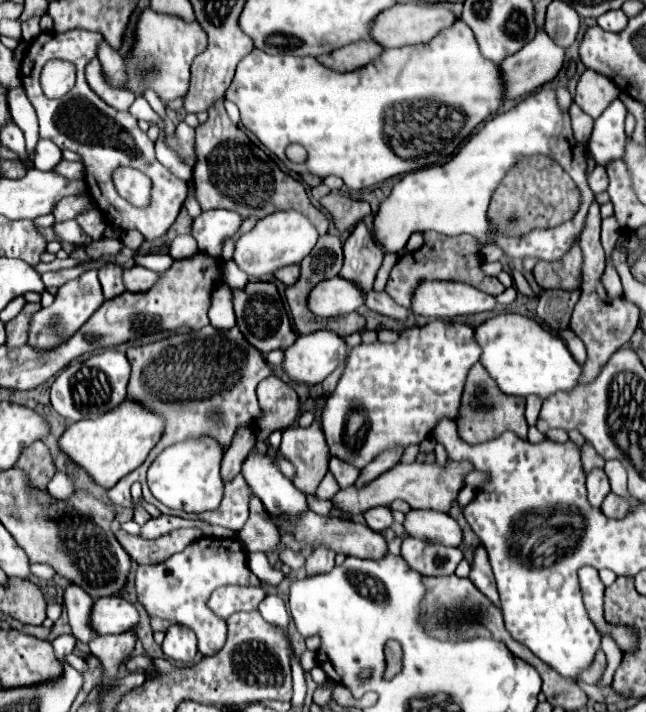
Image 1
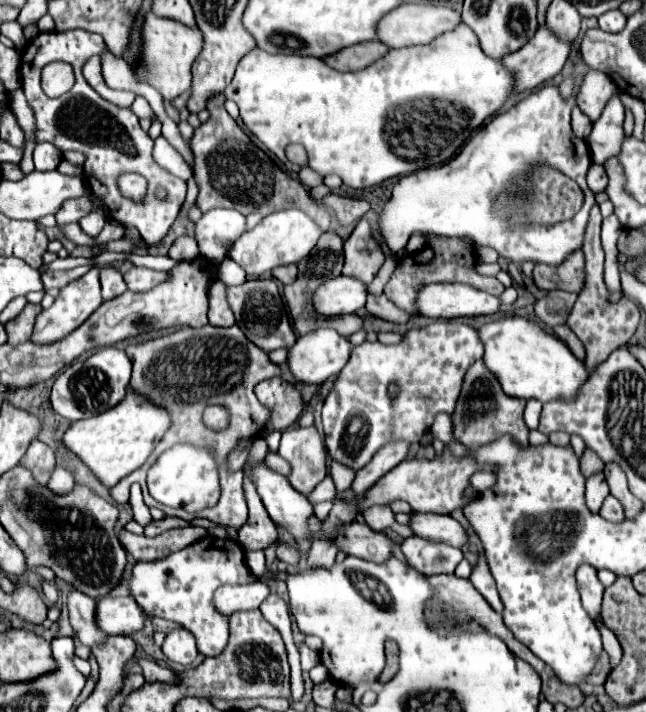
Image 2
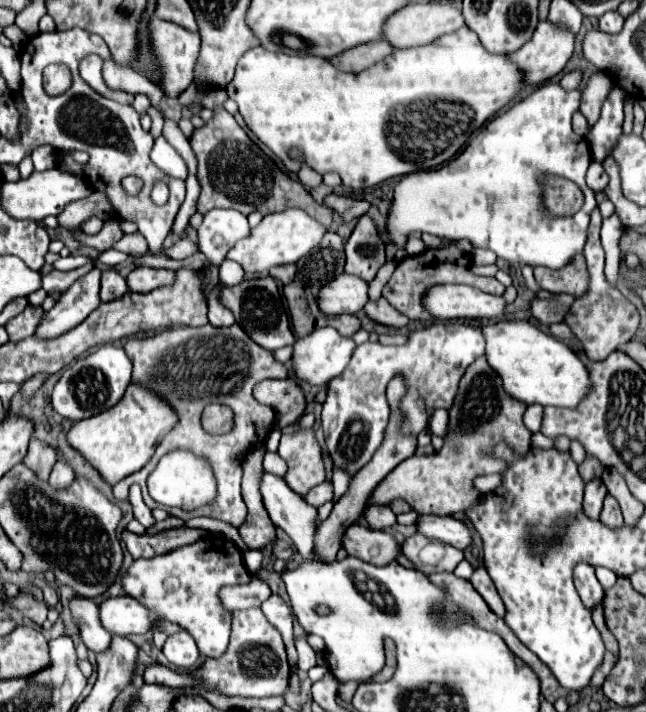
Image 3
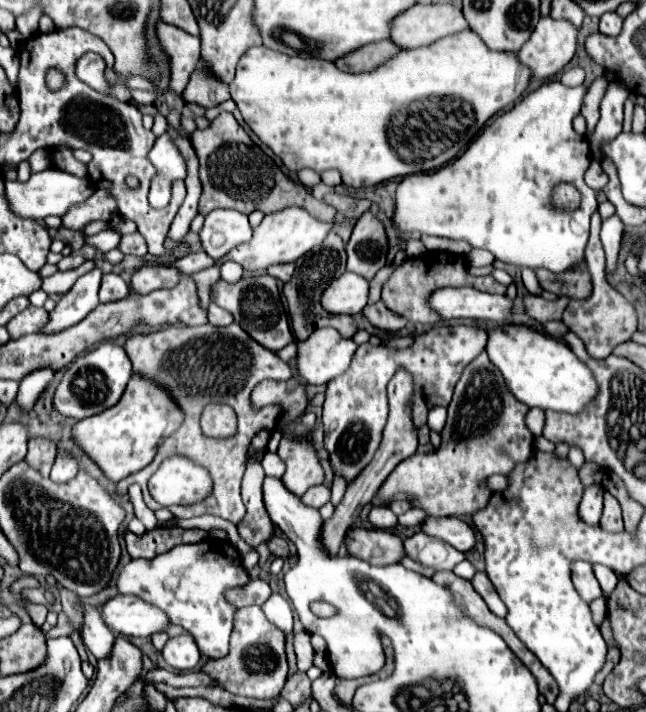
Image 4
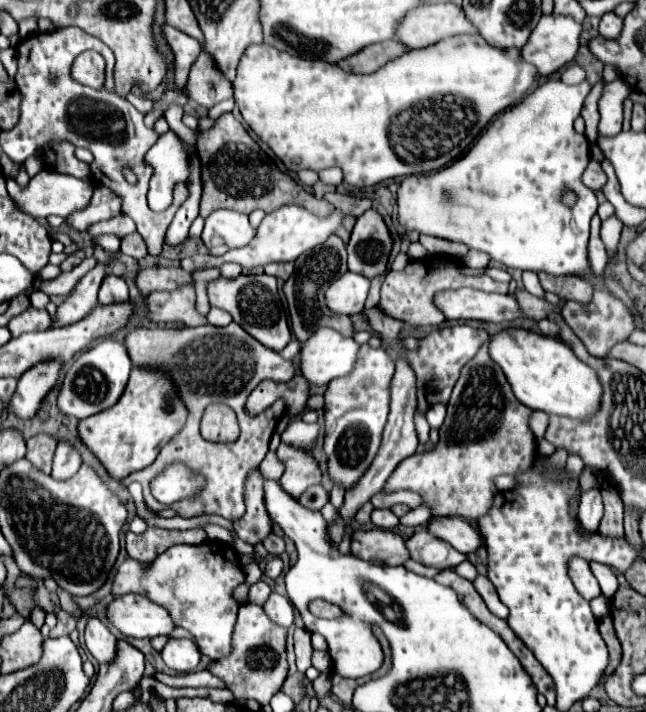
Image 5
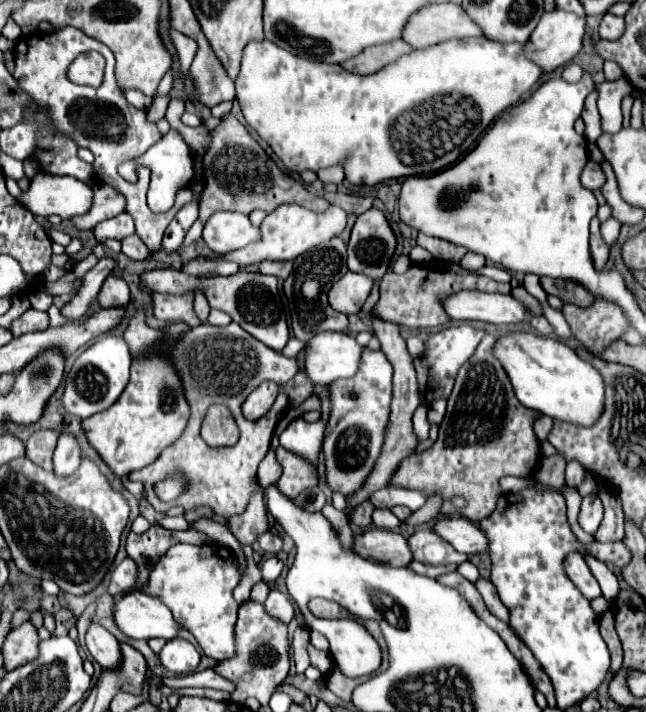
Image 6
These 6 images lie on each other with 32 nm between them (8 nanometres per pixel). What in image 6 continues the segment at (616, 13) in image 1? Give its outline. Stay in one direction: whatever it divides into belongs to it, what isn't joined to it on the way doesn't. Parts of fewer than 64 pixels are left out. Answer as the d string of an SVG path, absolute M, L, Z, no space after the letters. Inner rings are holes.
M604 14L600 22L600 38L604 40L618 40L624 34L624 18L614 16L614 14Z

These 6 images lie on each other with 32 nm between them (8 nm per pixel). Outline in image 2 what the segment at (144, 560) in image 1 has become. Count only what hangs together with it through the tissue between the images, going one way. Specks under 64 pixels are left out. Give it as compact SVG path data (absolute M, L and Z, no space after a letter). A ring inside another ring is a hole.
M178 528L178 530L168 530L160 536L148 538L148 536L136 536L132 532L120 532L118 538L126 552L132 554L134 560L154 560L154 558L164 558L180 548L186 548L188 544L194 544L194 540L200 540L206 536L204 528Z

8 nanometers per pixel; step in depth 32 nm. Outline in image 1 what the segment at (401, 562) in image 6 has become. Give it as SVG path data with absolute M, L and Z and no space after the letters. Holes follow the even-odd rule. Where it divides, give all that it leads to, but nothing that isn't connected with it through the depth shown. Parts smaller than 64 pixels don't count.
M308 512L308 516L304 516L302 528L304 532L296 532L296 540L308 546L324 544L336 550L338 554L342 552L346 556L356 556L356 558L366 558L366 560L382 560L388 554L386 538L380 532L374 532L372 528L368 528L366 524L358 524L354 520L332 520L330 516L318 516L314 512Z

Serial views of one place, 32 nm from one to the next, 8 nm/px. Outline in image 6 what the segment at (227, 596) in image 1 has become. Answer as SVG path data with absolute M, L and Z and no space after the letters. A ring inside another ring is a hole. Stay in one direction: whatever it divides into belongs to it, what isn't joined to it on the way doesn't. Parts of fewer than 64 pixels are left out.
M260 580L260 582L256 582L256 584L252 586L252 594L250 594L250 600L256 600L256 602L264 602L264 600L266 600L266 596L268 596L268 592L270 592L268 584Z

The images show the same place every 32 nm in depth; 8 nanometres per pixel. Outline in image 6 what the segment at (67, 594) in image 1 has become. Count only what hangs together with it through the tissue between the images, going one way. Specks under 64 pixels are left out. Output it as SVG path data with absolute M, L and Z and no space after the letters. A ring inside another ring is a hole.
M92 624L86 632L86 646L92 654L92 658L104 668L104 670L118 670L122 666L122 652L120 642L100 624Z

